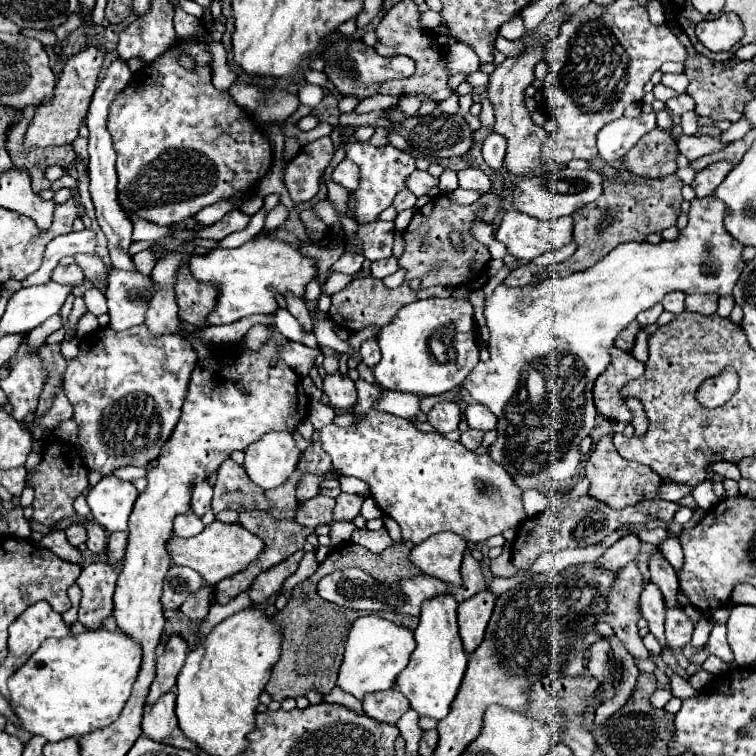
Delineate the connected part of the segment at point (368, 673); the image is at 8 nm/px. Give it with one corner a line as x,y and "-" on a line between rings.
379,616
357,618
349,630
337,686
341,690
353,694
359,700
363,700
363,696
367,692
389,690
395,684
399,672
407,666
413,650
415,650
413,630
393,624
389,620
383,620

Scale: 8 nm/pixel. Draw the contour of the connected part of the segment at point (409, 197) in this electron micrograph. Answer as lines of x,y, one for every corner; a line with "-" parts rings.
401,190
401,192
395,196
393,206
395,206
397,212
401,212
401,210
407,210
407,208
415,208
415,202
417,202
417,198
415,198
409,190

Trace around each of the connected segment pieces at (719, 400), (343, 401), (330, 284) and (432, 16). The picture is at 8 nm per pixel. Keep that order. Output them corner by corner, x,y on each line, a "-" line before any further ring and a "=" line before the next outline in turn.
726,367
723,372
709,378
697,390
697,402
705,408
719,408
723,406
738,388
738,376
733,367
=
341,372
327,374
323,378
323,392
329,396
331,406
335,410
345,410
353,404
357,404
357,388
355,382
343,376
=
363,269
362,271
354,275
345,275
335,272
328,278
326,284
323,286
322,292
325,292
327,295
331,296
334,293
342,290
352,280
358,277
365,277
368,275
370,275
370,269
=
429,10
423,12
420,16
420,25
424,28
433,30
442,24
442,18
438,12

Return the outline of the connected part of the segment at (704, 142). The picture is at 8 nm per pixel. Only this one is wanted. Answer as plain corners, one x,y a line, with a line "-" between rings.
677,136
677,148
683,156
687,156
687,160
697,160
705,154
717,152
721,150
725,144
719,142
719,138
711,138
711,136

